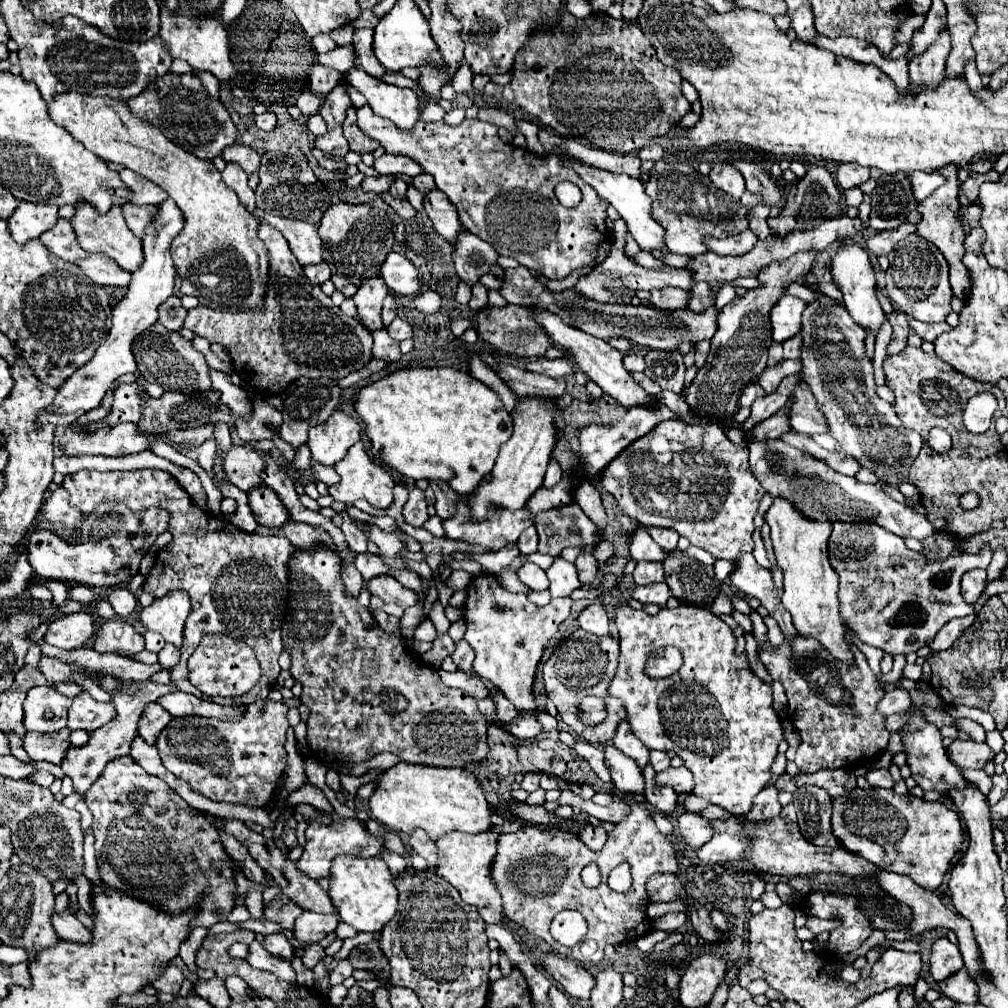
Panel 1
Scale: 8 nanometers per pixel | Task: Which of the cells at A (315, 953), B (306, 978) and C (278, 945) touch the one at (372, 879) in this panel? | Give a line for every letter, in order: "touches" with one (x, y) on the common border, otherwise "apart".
A: apart
B: apart
C: apart

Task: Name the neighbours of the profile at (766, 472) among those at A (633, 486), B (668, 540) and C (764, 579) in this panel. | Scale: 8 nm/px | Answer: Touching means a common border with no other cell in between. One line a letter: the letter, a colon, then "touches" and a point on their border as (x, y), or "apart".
A: touches (753, 471)
B: apart
C: apart

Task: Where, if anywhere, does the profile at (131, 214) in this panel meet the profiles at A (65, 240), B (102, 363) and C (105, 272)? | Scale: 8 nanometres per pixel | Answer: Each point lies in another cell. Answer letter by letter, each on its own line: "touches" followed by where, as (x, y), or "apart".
A: apart
B: touches (149, 222)
C: apart

